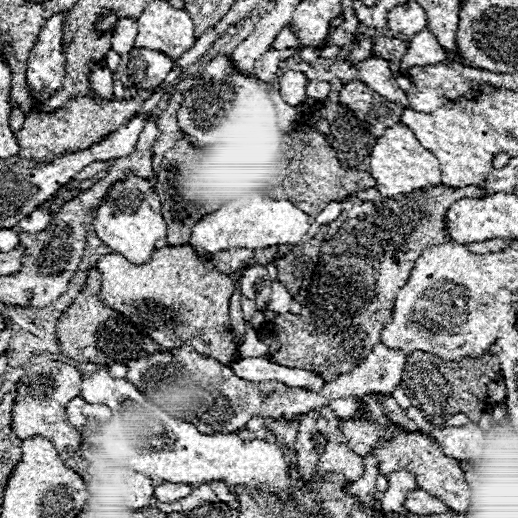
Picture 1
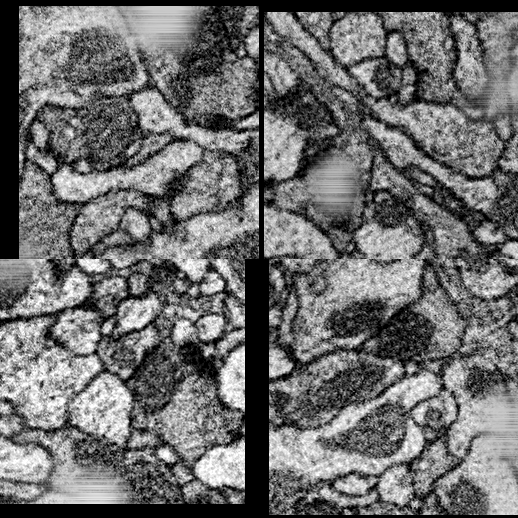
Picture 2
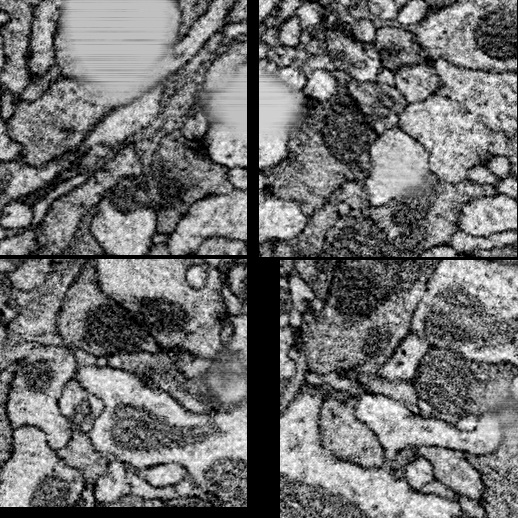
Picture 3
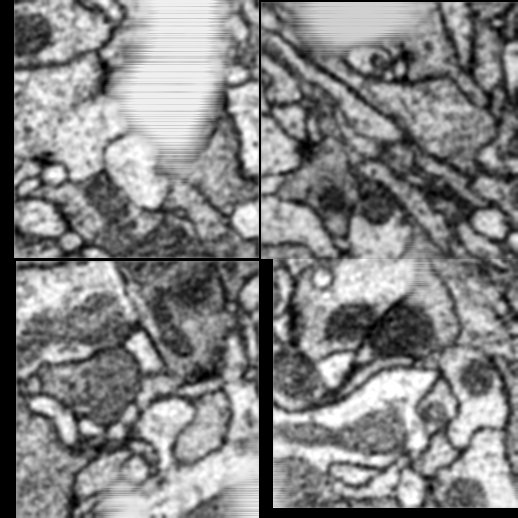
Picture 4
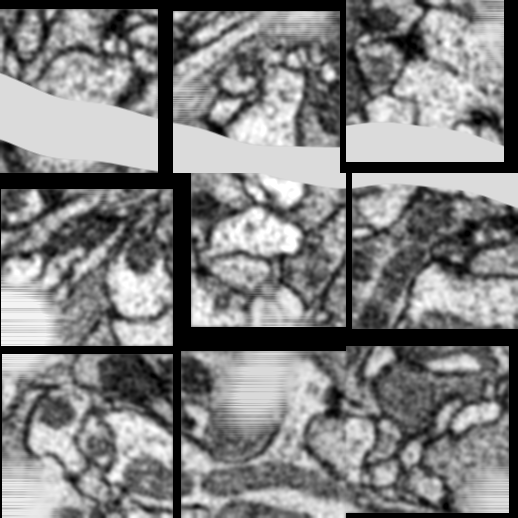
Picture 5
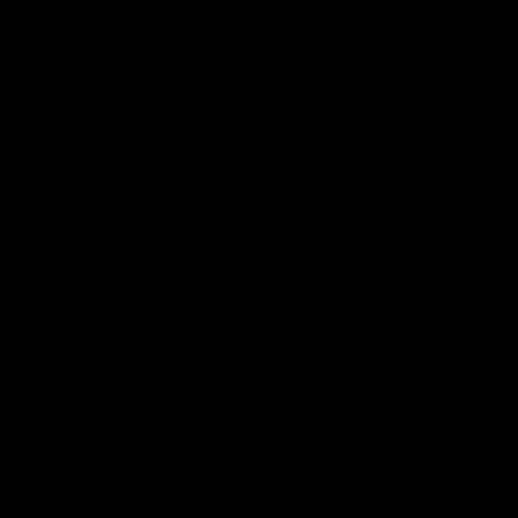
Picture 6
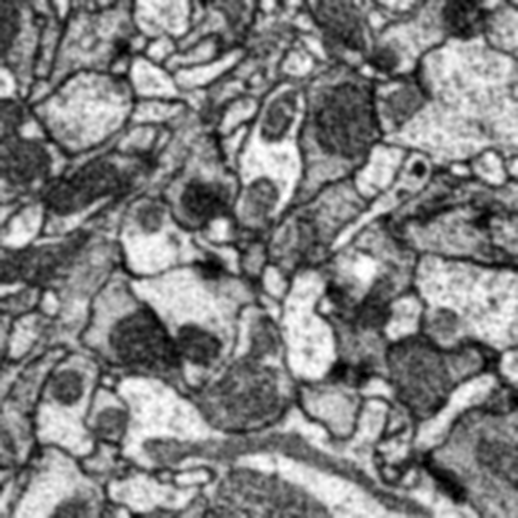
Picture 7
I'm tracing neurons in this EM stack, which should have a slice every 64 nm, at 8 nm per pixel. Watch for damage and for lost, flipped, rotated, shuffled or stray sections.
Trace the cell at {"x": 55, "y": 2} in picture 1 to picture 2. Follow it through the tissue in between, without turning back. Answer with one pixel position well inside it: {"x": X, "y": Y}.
{"x": 494, "y": 30}

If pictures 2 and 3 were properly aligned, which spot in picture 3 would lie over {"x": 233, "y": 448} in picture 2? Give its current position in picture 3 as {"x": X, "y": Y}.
{"x": 268, "y": 201}

